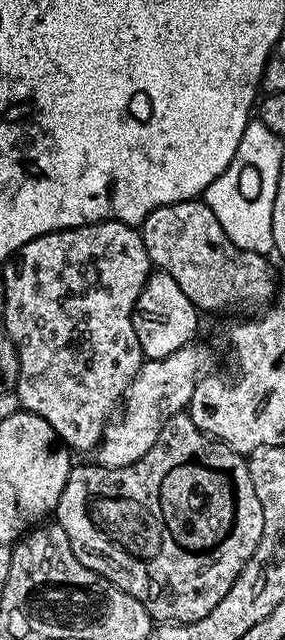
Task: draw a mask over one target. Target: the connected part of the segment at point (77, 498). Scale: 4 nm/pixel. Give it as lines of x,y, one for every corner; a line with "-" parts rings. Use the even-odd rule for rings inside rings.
188,411
175,413
163,426
155,446
151,446
151,450
147,450
147,454
143,454
143,458
139,458
139,462
131,466
105,468
102,464
90,462
90,464
81,464
78,468
77,465
70,467
69,477
63,486
63,494
55,509
55,520
67,534
71,550
75,550
75,558
79,558
83,566
95,570
103,578
111,581
116,588
131,594
131,598
138,600
154,621
175,624
190,624
207,618
207,614
211,614
211,610
215,610
215,606
223,602
227,590
231,590
235,578
239,578
243,566
247,566
251,554
255,554
259,538
263,538
263,506
259,506
259,498
251,482
246,457
221,441
214,440
205,432
201,432
199,426
191,422

